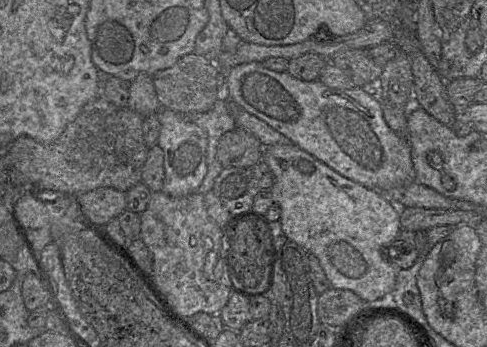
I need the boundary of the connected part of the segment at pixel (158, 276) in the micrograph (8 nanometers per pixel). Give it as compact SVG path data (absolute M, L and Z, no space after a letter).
M162 191L153 192L146 210L140 217L140 239L147 246L153 260L151 278L174 310L184 317L197 313L219 314L233 290L229 286L223 228L208 215L204 195L192 193L171 197Z

